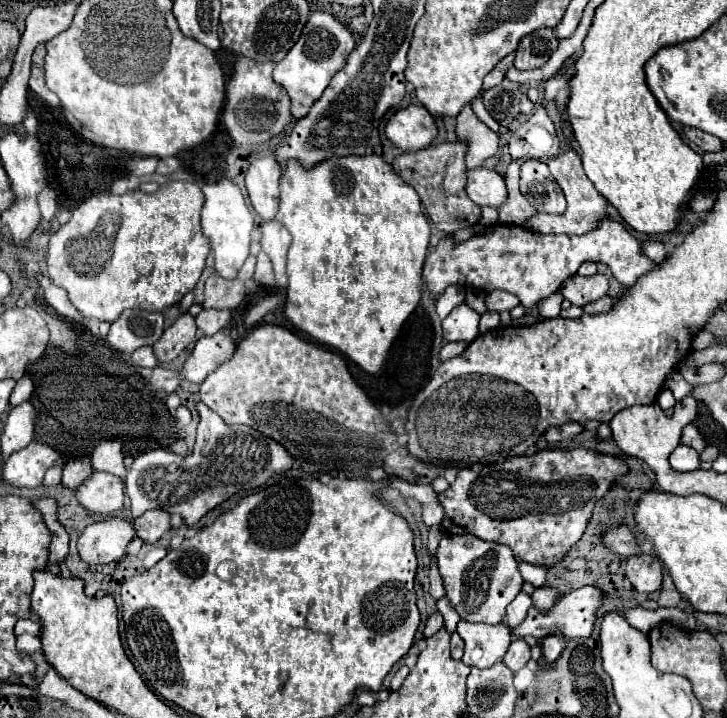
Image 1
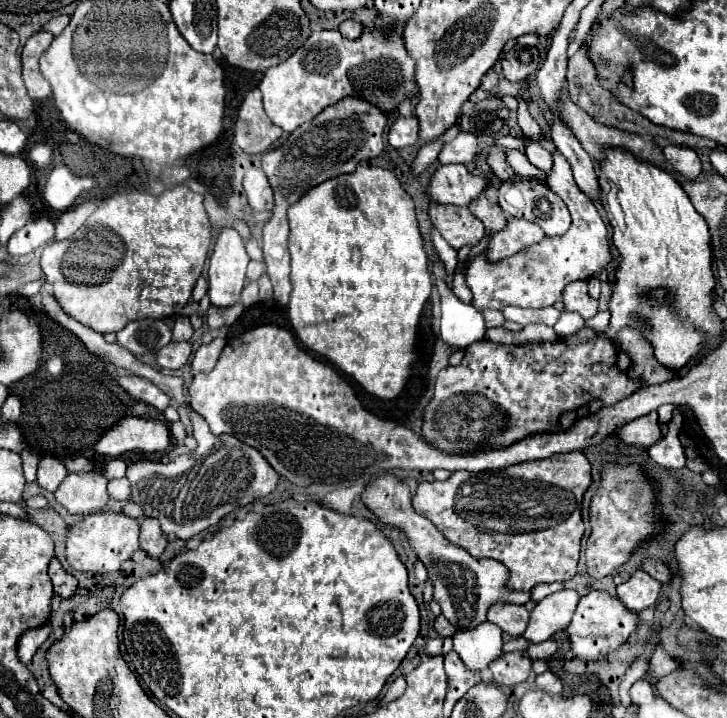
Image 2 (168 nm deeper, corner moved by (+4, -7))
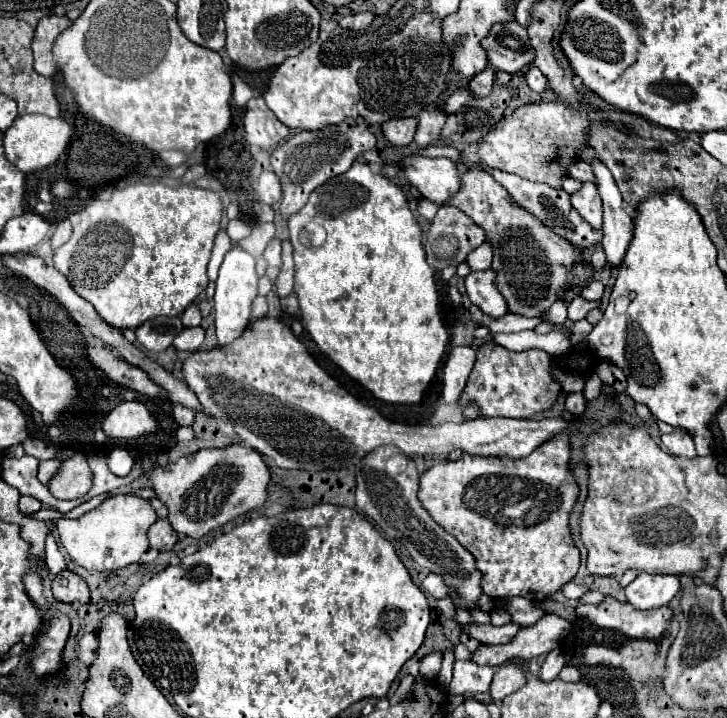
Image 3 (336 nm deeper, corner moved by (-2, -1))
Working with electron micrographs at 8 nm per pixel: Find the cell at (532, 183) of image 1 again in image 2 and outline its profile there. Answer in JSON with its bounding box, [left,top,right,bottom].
[498,178,570,236]

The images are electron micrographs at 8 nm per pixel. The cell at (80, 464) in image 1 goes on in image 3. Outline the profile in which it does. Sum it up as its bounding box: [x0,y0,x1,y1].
[38,456,62,486]

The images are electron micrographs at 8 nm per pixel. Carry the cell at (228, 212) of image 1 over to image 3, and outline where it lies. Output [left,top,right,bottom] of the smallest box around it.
[214,244,258,346]

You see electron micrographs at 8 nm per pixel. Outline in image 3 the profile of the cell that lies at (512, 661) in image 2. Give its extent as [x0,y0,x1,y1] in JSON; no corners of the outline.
[490,660,526,702]

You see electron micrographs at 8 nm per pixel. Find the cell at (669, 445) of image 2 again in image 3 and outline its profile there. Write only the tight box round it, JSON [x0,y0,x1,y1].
[662,434,696,458]

